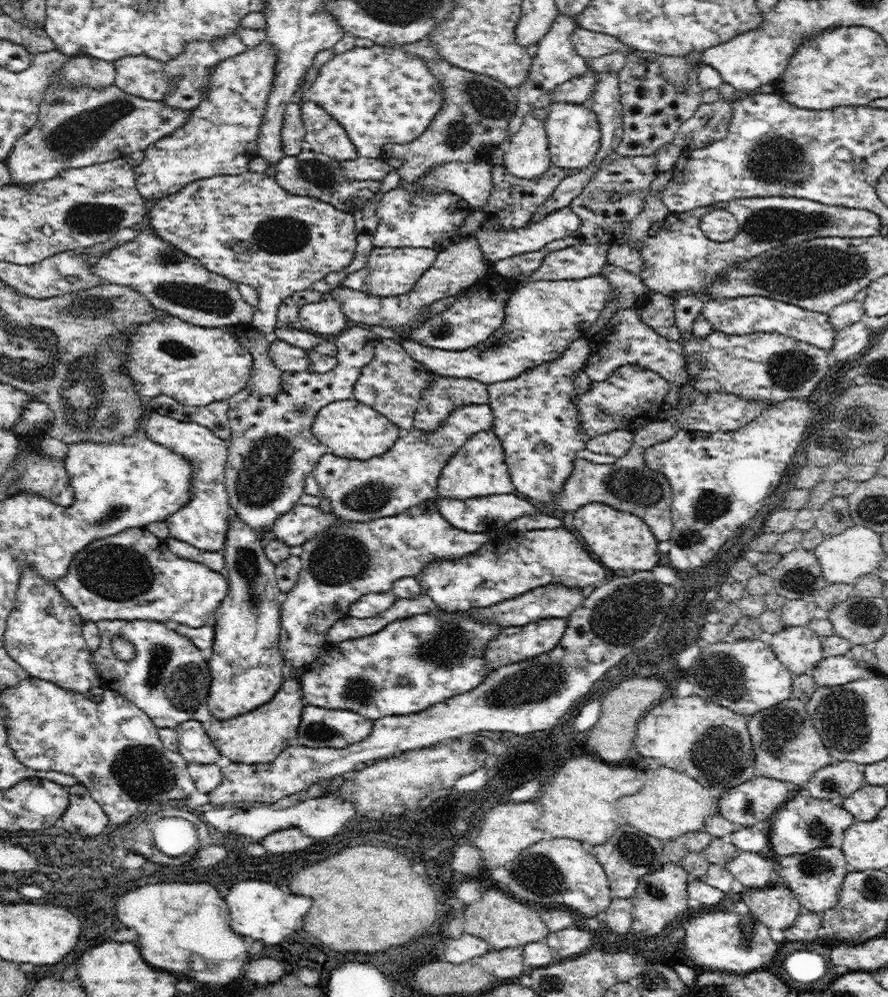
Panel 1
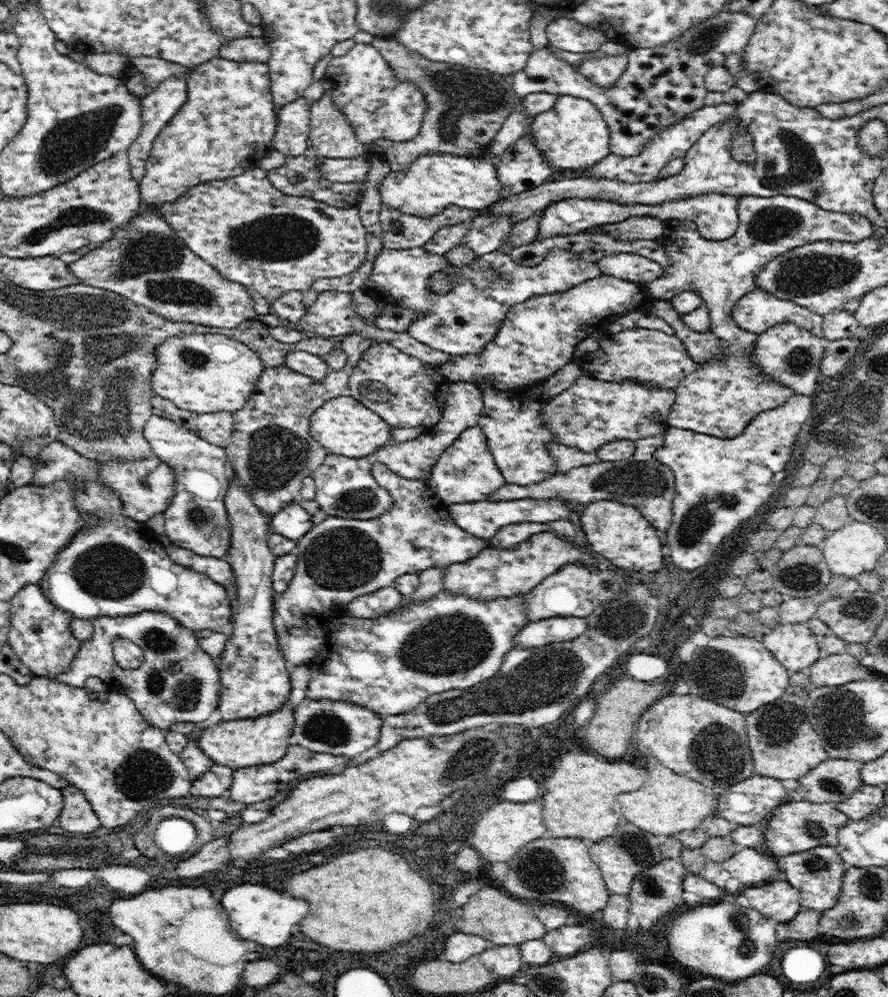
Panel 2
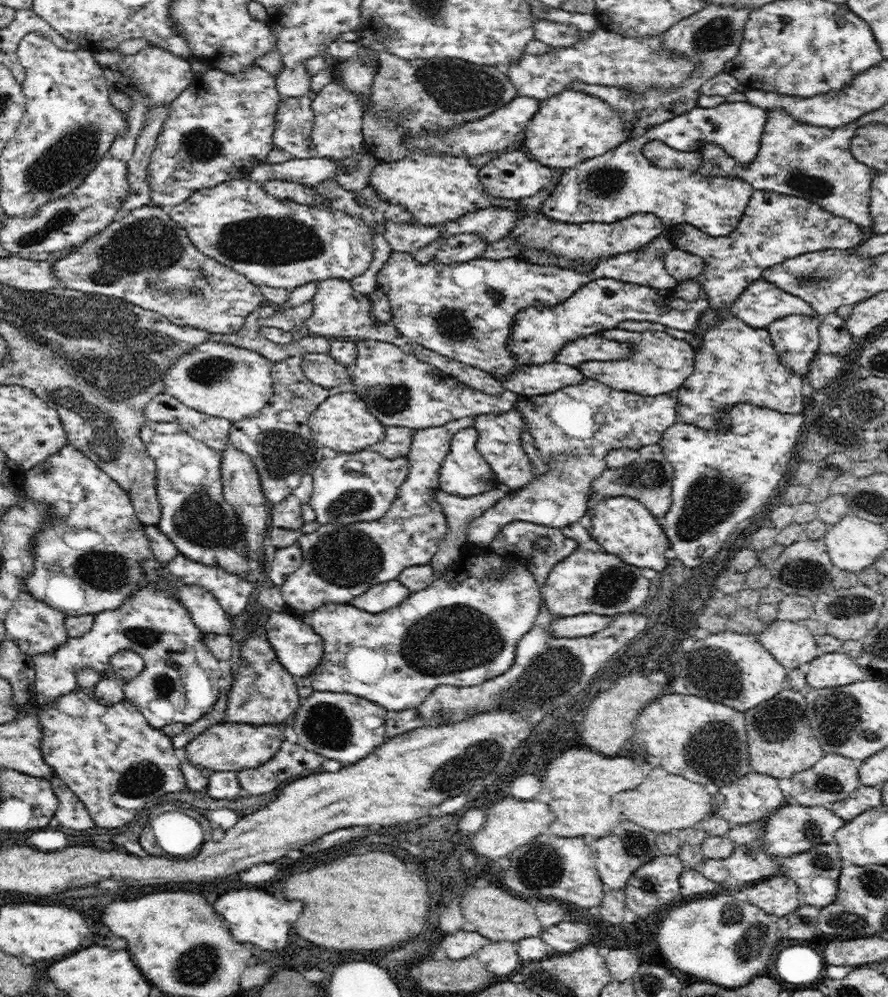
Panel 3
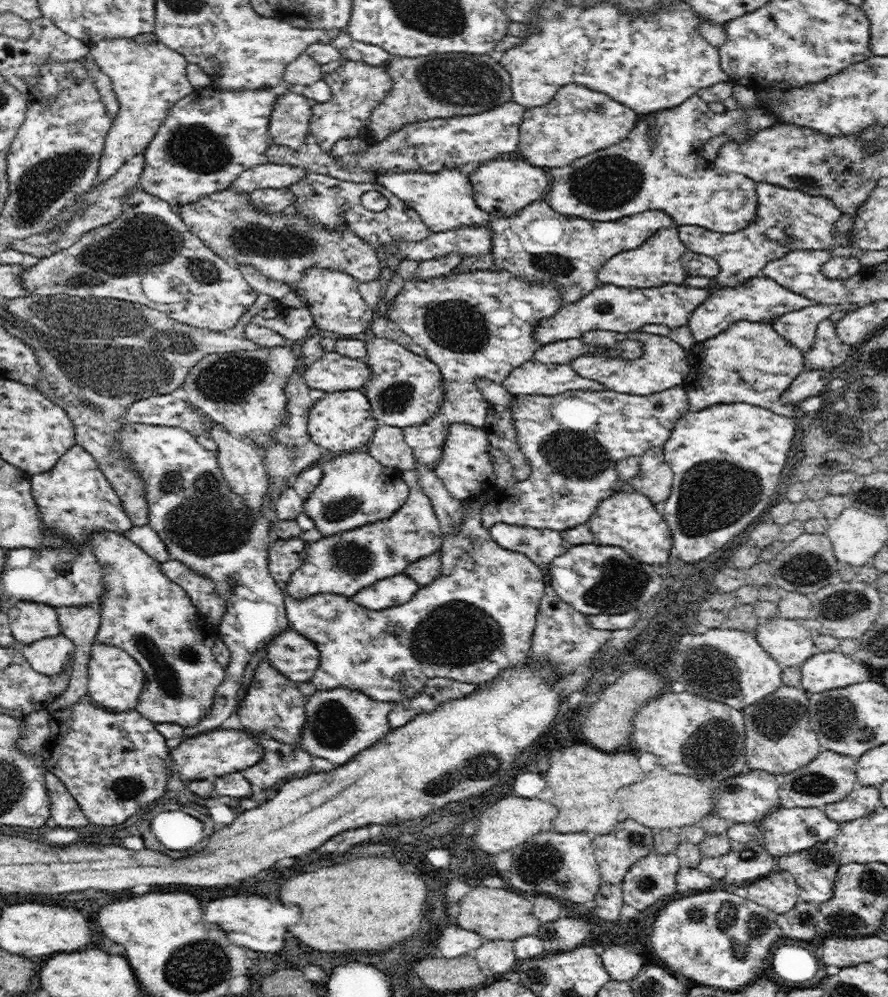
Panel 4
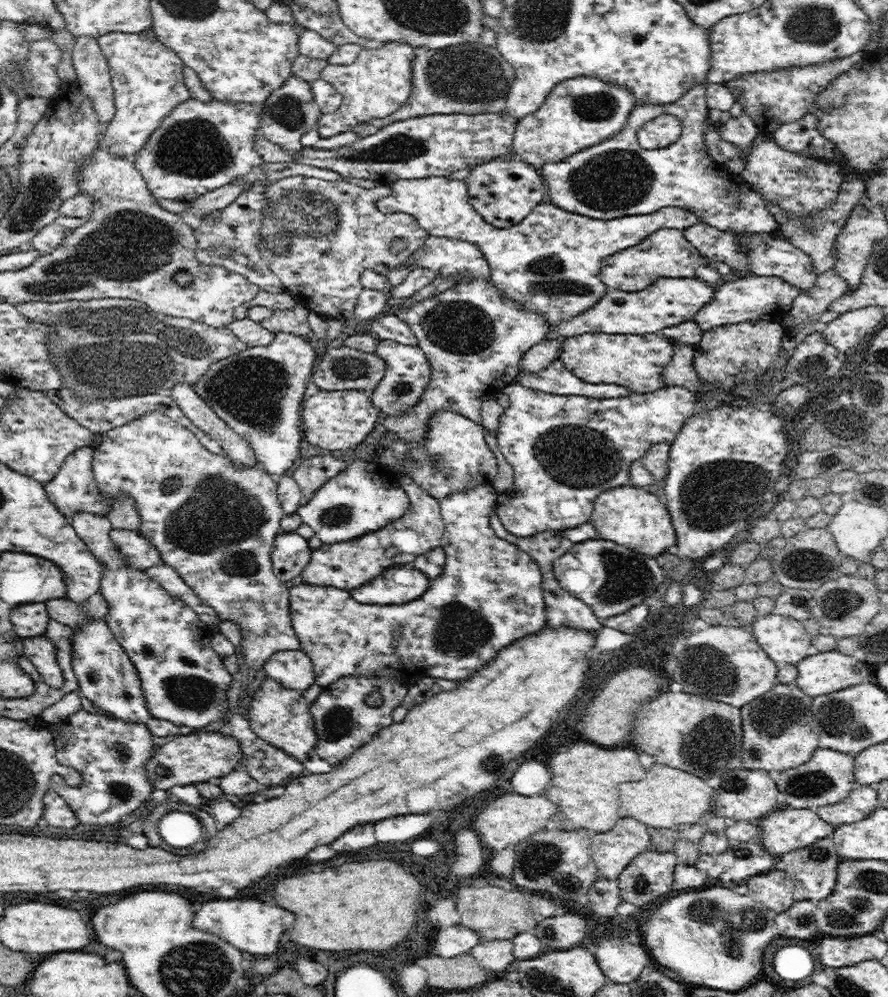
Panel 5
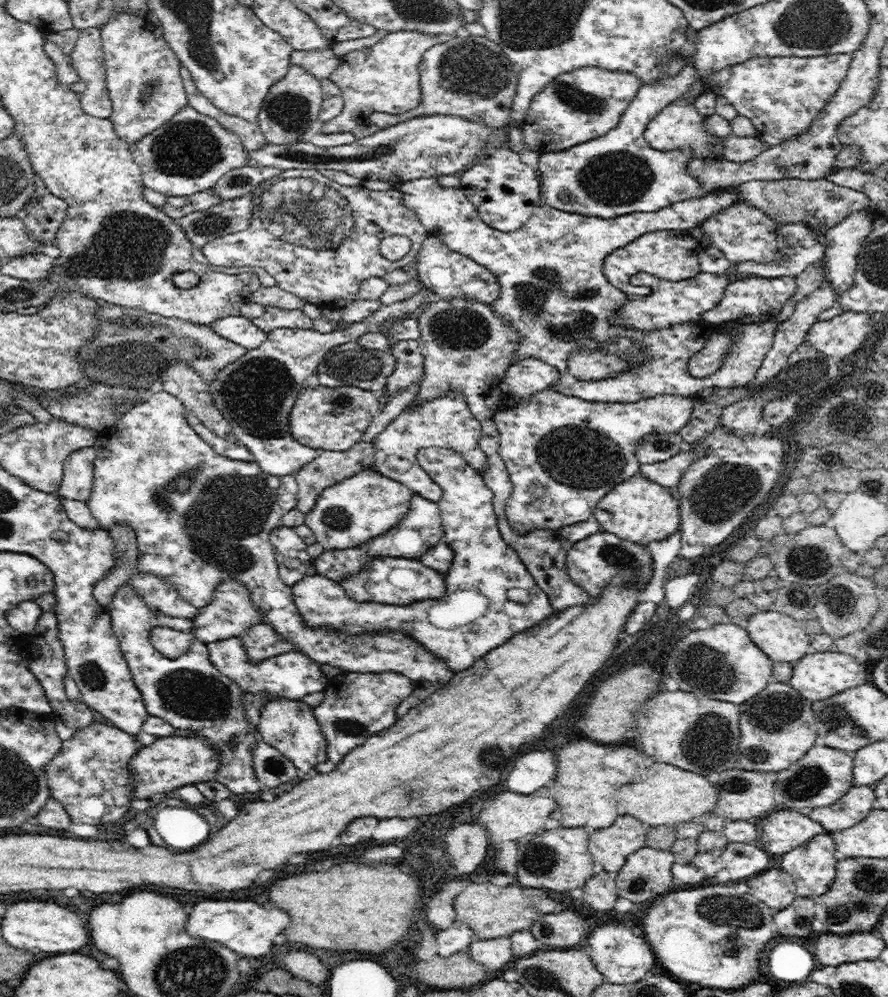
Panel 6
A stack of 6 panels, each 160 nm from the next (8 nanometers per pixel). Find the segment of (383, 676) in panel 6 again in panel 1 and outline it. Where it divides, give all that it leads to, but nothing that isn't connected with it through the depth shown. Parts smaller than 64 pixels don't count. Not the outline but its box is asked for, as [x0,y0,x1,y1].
[295,705,374,748]

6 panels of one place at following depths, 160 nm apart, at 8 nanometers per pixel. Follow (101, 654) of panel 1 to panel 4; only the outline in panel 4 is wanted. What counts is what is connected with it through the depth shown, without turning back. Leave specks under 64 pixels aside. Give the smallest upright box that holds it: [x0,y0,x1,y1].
[22,531,225,728]

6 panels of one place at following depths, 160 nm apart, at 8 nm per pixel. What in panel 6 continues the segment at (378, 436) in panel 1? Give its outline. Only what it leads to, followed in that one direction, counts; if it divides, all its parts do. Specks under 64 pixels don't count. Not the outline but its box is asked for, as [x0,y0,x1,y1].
[289,385,383,451]

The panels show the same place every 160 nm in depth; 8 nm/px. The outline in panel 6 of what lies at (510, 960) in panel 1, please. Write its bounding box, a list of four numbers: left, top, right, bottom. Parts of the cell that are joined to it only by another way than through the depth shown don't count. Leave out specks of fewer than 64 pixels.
[468,936,514,970]

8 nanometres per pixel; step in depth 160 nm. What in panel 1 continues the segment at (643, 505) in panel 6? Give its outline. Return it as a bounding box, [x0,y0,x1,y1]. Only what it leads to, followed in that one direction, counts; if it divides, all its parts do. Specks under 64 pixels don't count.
[573,503,662,572]

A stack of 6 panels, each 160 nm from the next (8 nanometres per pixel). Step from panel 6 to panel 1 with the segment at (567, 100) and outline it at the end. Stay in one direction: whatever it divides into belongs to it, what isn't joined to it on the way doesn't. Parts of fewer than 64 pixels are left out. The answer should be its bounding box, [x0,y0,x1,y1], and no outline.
[545,103,601,169]

